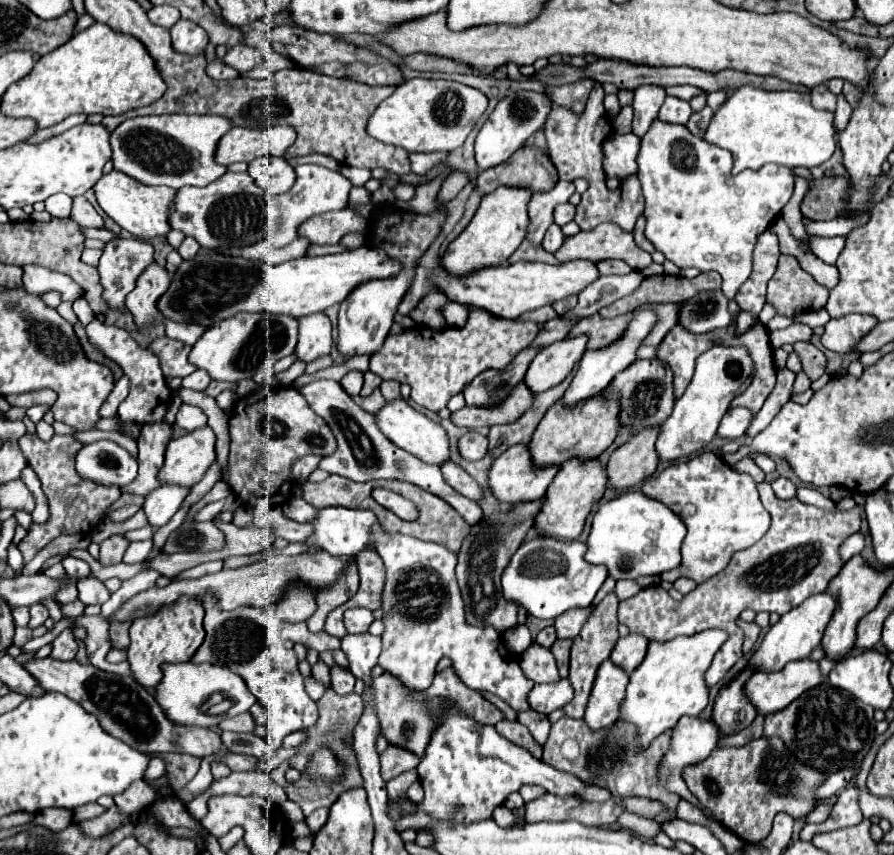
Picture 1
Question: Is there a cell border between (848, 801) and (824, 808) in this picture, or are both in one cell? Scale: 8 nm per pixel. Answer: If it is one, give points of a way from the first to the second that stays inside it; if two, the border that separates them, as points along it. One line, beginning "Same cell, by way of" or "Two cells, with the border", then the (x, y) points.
Two cells, with the border (807, 824), (825, 822), (832, 813), (833, 807), (835, 806), (836, 797)

